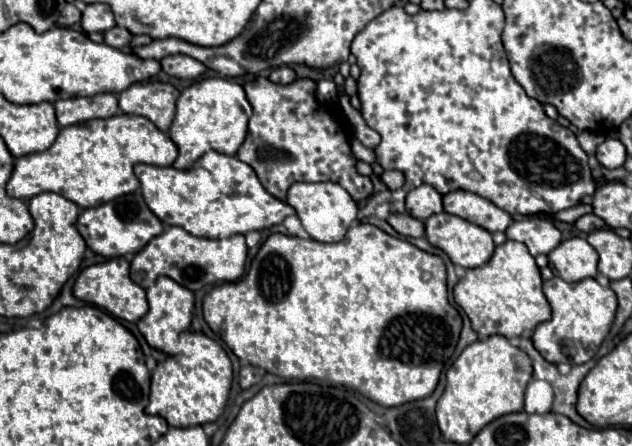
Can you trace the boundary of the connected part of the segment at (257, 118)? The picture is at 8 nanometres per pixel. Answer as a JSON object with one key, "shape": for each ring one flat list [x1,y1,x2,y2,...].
{"shape":[[256,78,244,86,252,106,248,136,238,150,238,158,254,168,262,186,286,200,286,192,294,182,336,182,356,202,366,200,372,192,372,182,356,172,356,158,350,150,348,126,340,112,318,104,314,96,314,80,302,78,292,84,274,84,268,78]]}

